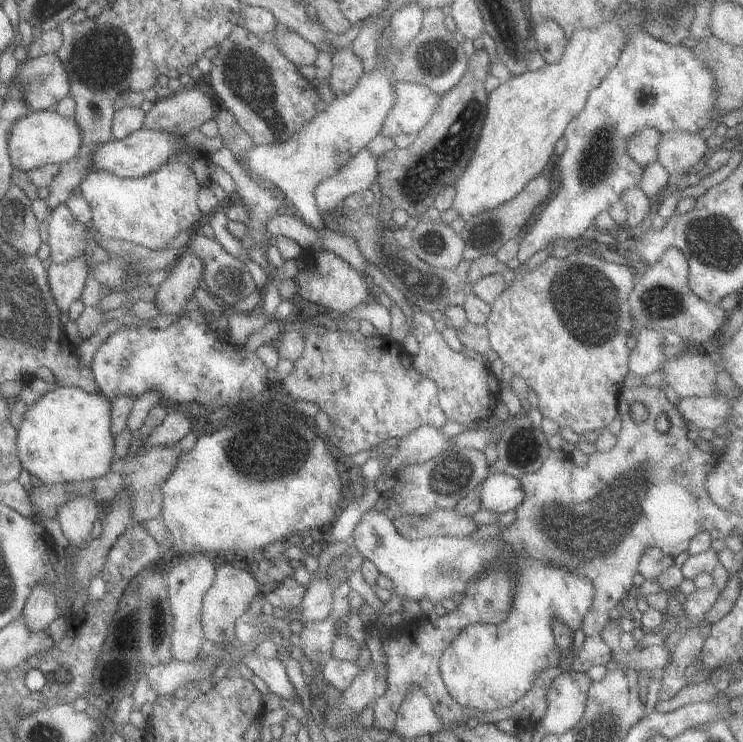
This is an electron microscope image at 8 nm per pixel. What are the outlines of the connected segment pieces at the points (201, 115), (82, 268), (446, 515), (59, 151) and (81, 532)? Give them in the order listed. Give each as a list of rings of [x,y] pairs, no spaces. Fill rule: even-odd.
[[[190,86],[154,103],[145,114],[142,128],[166,130],[183,137],[214,118],[217,109],[217,103],[210,100],[202,88]]]
[[[85,253],[64,264],[52,263],[47,269],[50,292],[61,312],[68,312],[71,304],[80,299],[89,268],[89,255]]]
[[[437,508],[426,516],[400,516],[394,518],[393,523],[396,530],[408,540],[433,536],[468,537],[479,527],[470,516],[443,508]]]
[[[53,109],[30,112],[14,122],[8,134],[8,152],[12,166],[26,173],[47,164],[72,160],[82,146],[82,132],[75,118],[64,118]]]
[[[76,496],[60,506],[55,518],[69,544],[81,549],[92,542],[92,528],[101,514],[101,506],[92,498]]]

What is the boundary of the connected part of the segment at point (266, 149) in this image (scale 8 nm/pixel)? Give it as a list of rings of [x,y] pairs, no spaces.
[[[384,60],[376,63],[372,72],[364,71],[358,84],[341,97],[336,97],[325,110],[302,126],[292,138],[281,144],[254,145],[244,150],[238,160],[242,168],[252,176],[272,182],[283,193],[287,202],[294,206],[296,215],[312,228],[324,227],[323,214],[318,208],[314,190],[321,182],[334,176],[350,162],[382,130],[388,112],[396,102],[394,85],[390,82],[390,70]]]

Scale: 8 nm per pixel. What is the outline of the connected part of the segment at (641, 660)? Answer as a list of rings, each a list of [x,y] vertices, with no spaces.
[[[664,645],[635,648],[630,651],[619,649],[611,653],[618,669],[631,668],[635,671],[663,668],[668,664],[671,654]]]

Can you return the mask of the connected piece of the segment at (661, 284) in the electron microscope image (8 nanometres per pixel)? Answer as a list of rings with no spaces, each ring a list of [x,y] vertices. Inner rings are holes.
[[[668,248],[661,253],[660,260],[656,264],[643,264],[636,268],[634,288],[627,300],[635,321],[635,331],[644,328],[662,330],[677,334],[693,344],[712,341],[712,334],[726,320],[726,312],[720,306],[698,298],[690,290],[687,276],[688,260],[677,248]]]

